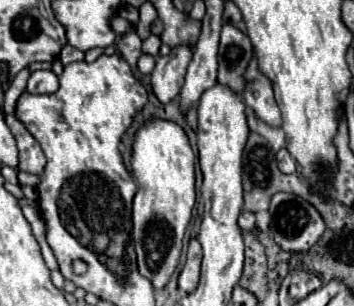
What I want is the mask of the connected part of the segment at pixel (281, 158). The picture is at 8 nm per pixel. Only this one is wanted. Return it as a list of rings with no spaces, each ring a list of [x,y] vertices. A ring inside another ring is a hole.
[[[280,149],[276,159],[278,159],[278,167],[282,173],[294,173],[296,171],[296,161],[292,159],[292,155],[286,149]]]

